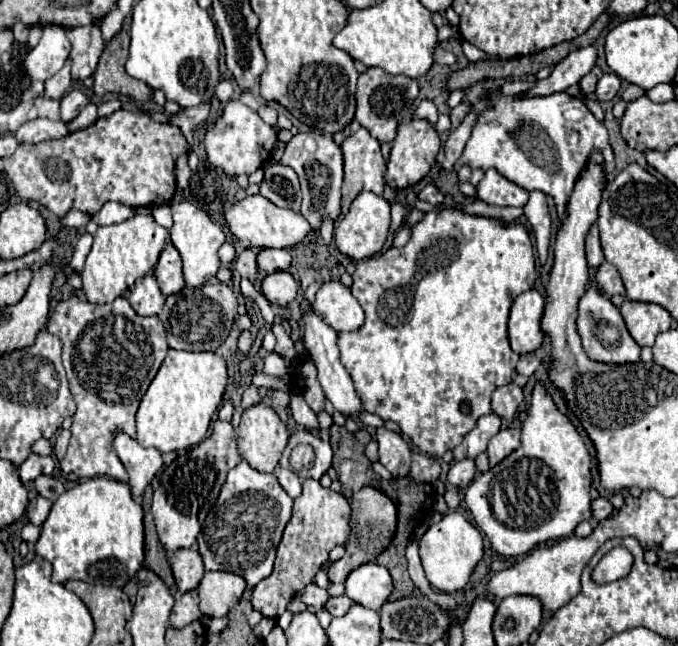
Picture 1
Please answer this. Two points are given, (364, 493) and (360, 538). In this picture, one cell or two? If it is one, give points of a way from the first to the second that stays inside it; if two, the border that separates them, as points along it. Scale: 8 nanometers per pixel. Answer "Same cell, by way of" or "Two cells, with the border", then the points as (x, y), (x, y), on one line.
Same cell, by way of (363, 516)

